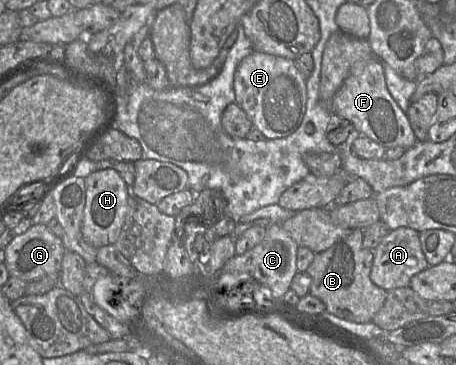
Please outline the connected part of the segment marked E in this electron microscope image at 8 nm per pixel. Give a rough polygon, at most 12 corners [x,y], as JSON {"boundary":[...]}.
{"boundary":[[254,50],[235,102],[267,139],[301,125],[306,78],[293,60]]}

